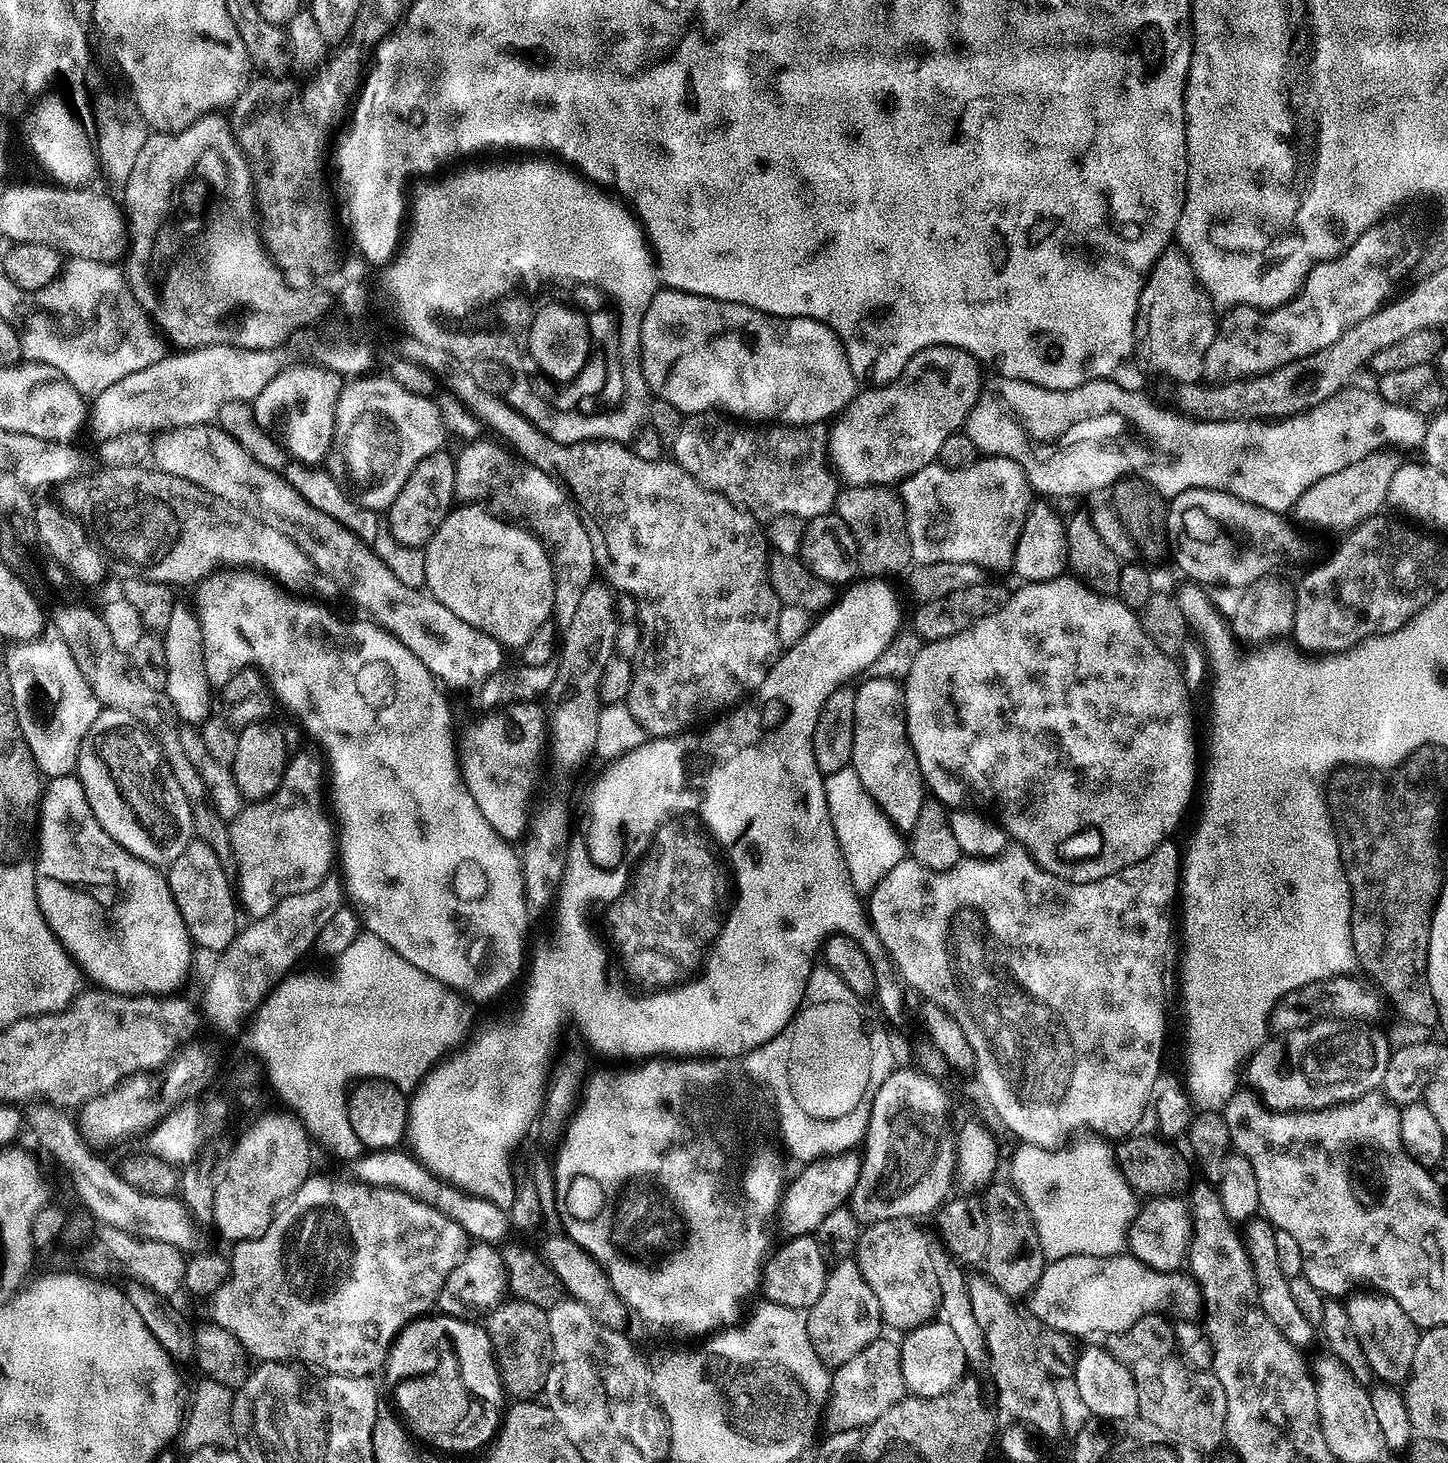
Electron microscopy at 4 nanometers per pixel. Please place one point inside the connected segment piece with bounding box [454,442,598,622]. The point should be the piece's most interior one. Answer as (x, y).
(479, 467)

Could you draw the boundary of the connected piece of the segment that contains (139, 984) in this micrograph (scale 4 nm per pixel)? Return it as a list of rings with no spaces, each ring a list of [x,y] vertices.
[[[75,775],[55,776],[51,777],[45,785],[38,809],[36,842],[38,856],[36,860],[34,859],[35,893],[38,895],[39,909],[42,910],[43,917],[46,918],[51,932],[59,938],[69,955],[79,965],[81,973],[87,979],[89,977],[96,983],[93,985],[100,987],[103,991],[122,993],[124,995],[173,995],[176,991],[179,991],[180,989],[178,988],[183,984],[190,968],[192,943],[185,928],[185,923],[182,922],[181,912],[173,900],[173,895],[170,894],[168,879],[155,865],[130,854],[124,847],[114,842],[109,834],[102,829],[98,820],[94,818],[93,811],[90,810],[89,802],[79,777]]]

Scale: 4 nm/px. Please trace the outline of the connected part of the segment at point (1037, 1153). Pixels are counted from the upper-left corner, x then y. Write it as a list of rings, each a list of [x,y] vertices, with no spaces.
[[[1096,1142],[1100,1144],[1080,1144],[1077,1148],[1073,1146],[1062,1146],[1057,1150],[1050,1148],[1039,1148],[1033,1144],[1021,1143],[1019,1145],[1020,1150],[1014,1156],[1014,1164],[1012,1166],[1012,1177],[1010,1177],[1011,1183],[1020,1192],[1020,1196],[1023,1197],[1028,1208],[1031,1210],[1032,1217],[1035,1220],[1036,1229],[1039,1232],[1040,1245],[1044,1251],[1045,1257],[1049,1261],[1061,1260],[1067,1256],[1119,1256],[1125,1251],[1128,1243],[1128,1231],[1130,1226],[1134,1222],[1138,1211],[1137,1193],[1133,1192],[1131,1186],[1124,1181],[1119,1169],[1116,1166],[1116,1158],[1111,1147],[1106,1148],[1105,1143]]]

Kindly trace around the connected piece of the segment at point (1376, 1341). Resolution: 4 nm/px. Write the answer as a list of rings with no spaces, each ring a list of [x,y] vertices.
[[[1352,1294],[1347,1297],[1346,1307],[1348,1309],[1348,1317],[1354,1326],[1354,1334],[1358,1334],[1358,1338],[1362,1342],[1362,1351],[1366,1353],[1366,1362],[1370,1362],[1370,1370],[1373,1377],[1384,1386],[1403,1385],[1412,1375],[1414,1352],[1418,1350],[1421,1329],[1417,1328],[1410,1318],[1410,1314],[1406,1314],[1406,1310],[1402,1310],[1402,1306],[1398,1306],[1398,1302],[1394,1302],[1389,1296],[1383,1295],[1378,1297],[1374,1294],[1368,1294],[1372,1296],[1356,1295]]]

